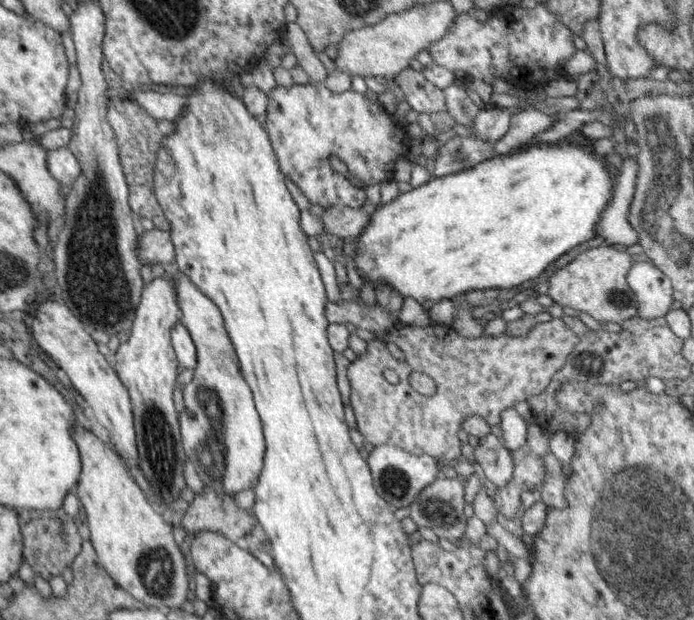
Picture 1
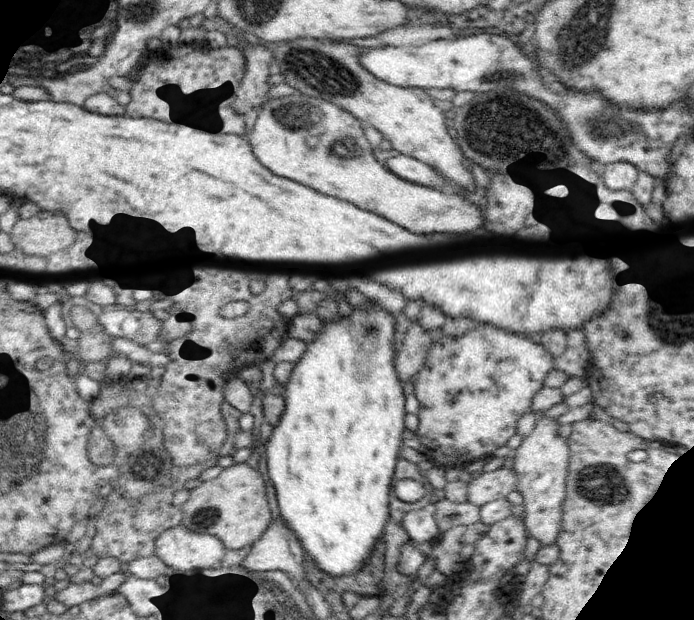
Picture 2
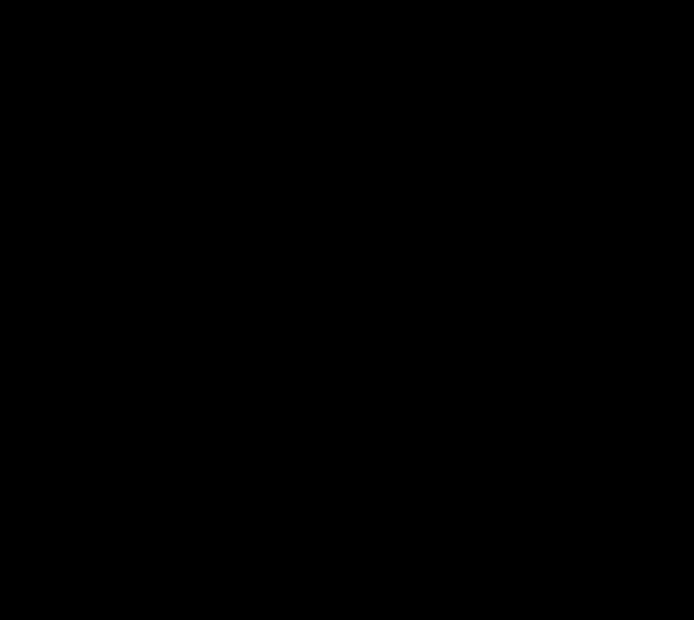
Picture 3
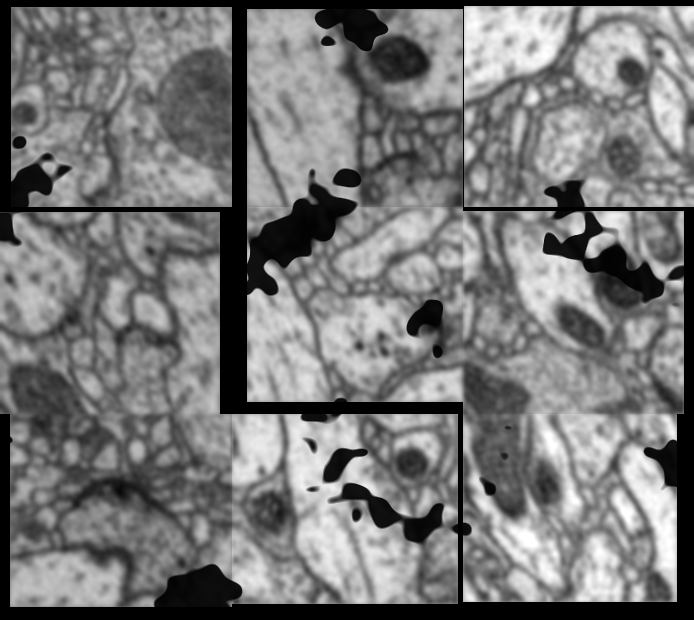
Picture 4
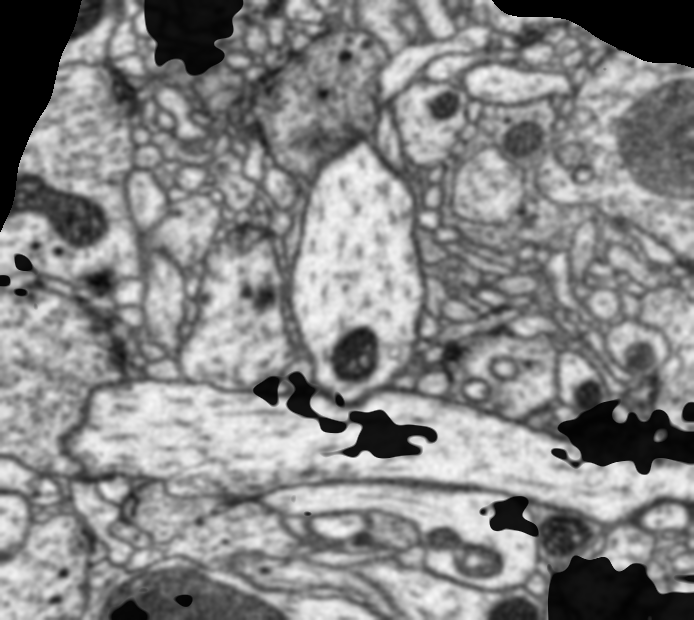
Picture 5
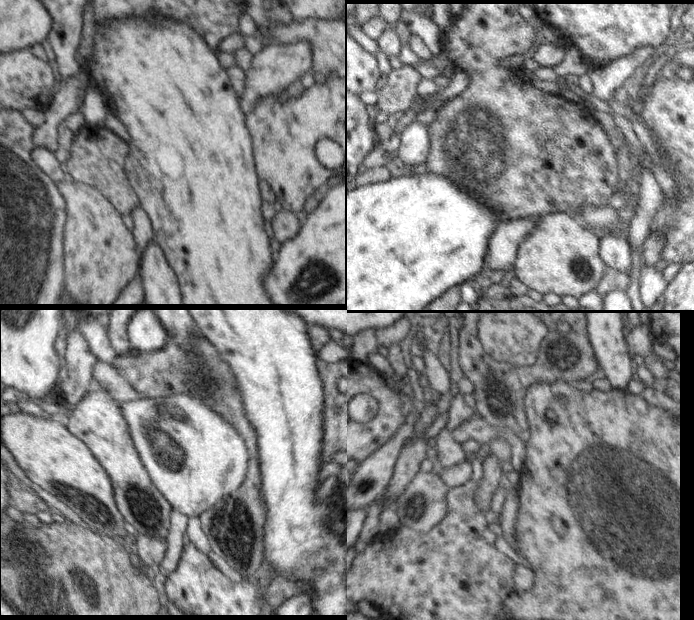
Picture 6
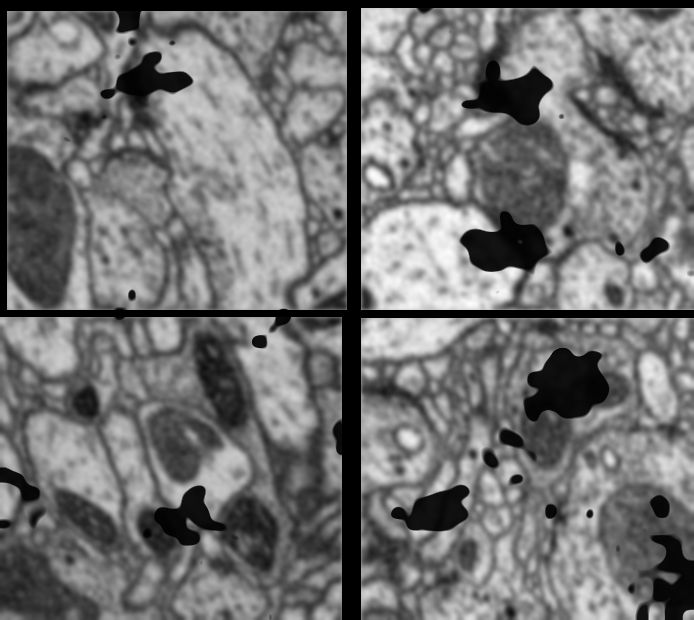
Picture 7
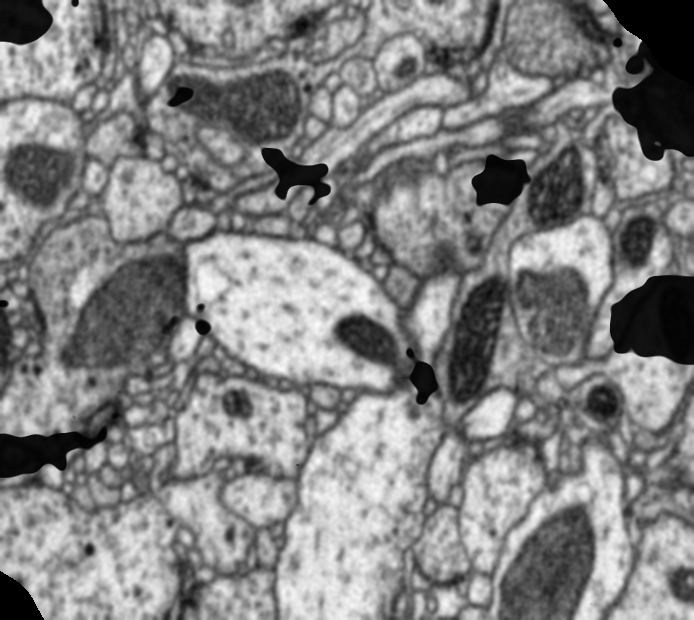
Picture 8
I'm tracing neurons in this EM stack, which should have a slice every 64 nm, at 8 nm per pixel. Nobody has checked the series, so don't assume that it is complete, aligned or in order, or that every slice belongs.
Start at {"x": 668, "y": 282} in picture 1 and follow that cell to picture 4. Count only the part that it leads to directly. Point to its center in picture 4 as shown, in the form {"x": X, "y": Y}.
{"x": 671, "y": 112}

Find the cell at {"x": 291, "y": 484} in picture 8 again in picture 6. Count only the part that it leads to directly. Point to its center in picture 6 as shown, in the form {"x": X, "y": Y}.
{"x": 273, "y": 68}

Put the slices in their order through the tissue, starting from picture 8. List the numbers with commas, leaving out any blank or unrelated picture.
8, 7, 6, 5, 4, 2, 1

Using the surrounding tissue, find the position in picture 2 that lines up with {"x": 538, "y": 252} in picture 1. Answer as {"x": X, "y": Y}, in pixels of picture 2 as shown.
{"x": 290, "y": 483}

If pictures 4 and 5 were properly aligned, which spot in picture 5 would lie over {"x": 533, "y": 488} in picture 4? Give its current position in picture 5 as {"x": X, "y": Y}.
{"x": 275, "y": 595}

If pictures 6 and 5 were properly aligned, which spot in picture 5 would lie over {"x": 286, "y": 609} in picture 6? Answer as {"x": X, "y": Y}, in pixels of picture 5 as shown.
{"x": 653, "y": 514}

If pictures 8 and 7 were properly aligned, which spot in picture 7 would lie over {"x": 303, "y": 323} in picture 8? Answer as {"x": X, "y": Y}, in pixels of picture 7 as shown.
{"x": 385, "y": 282}

